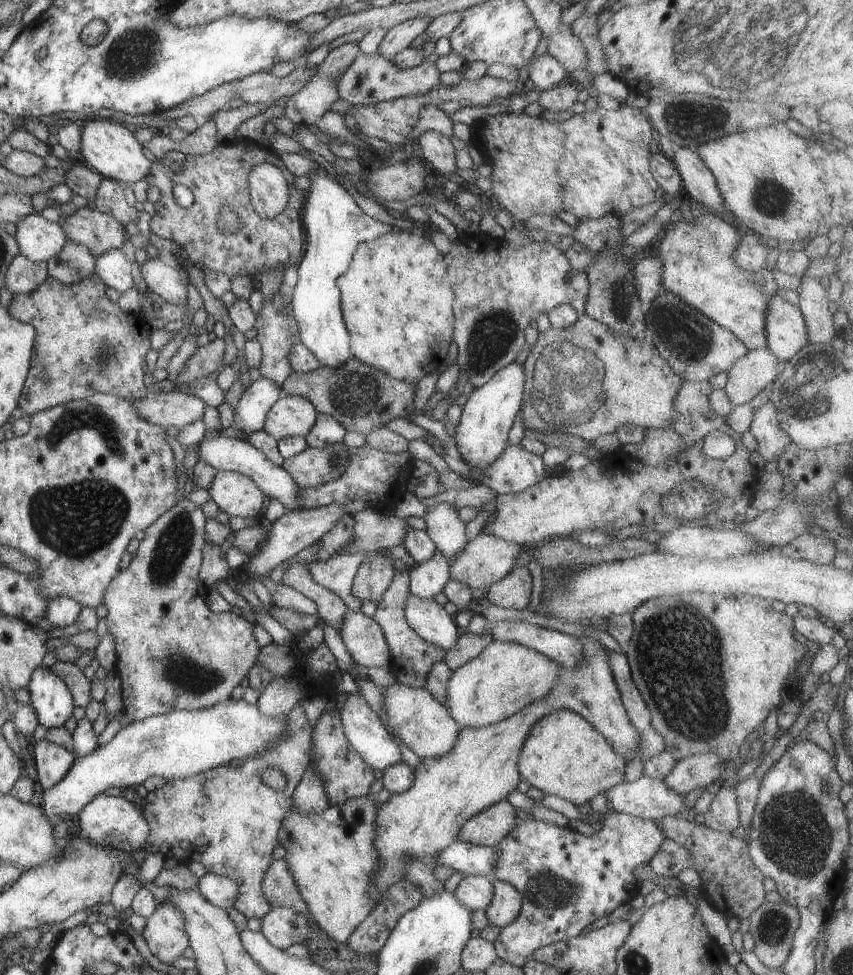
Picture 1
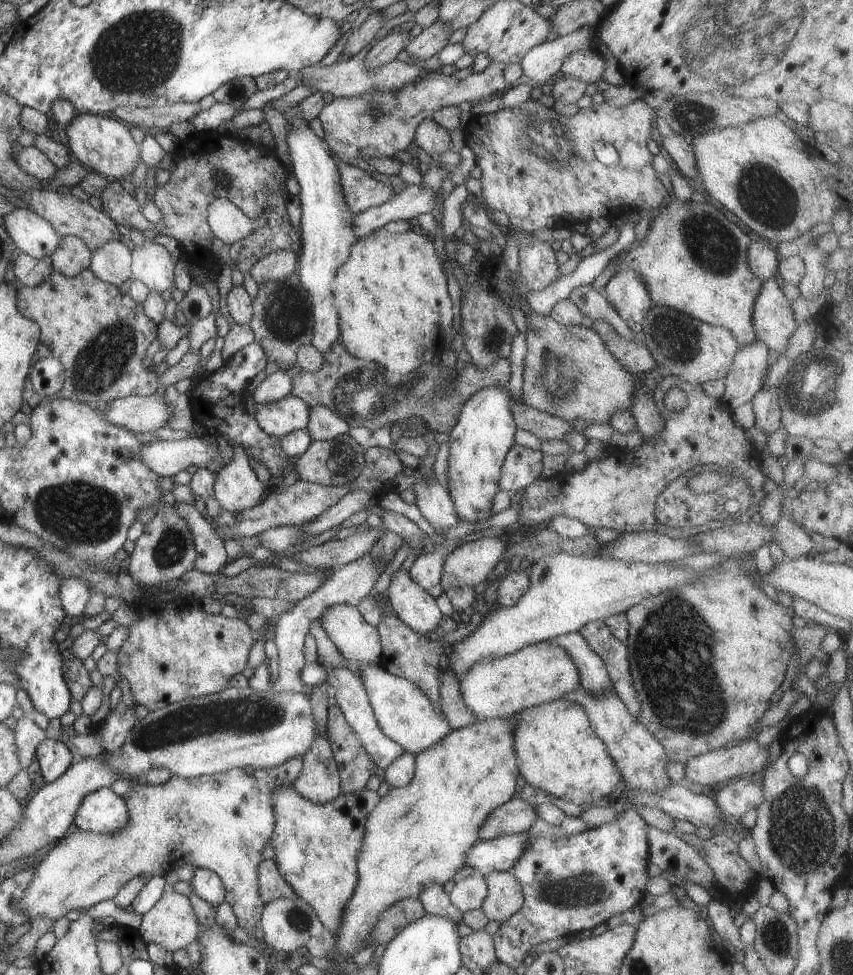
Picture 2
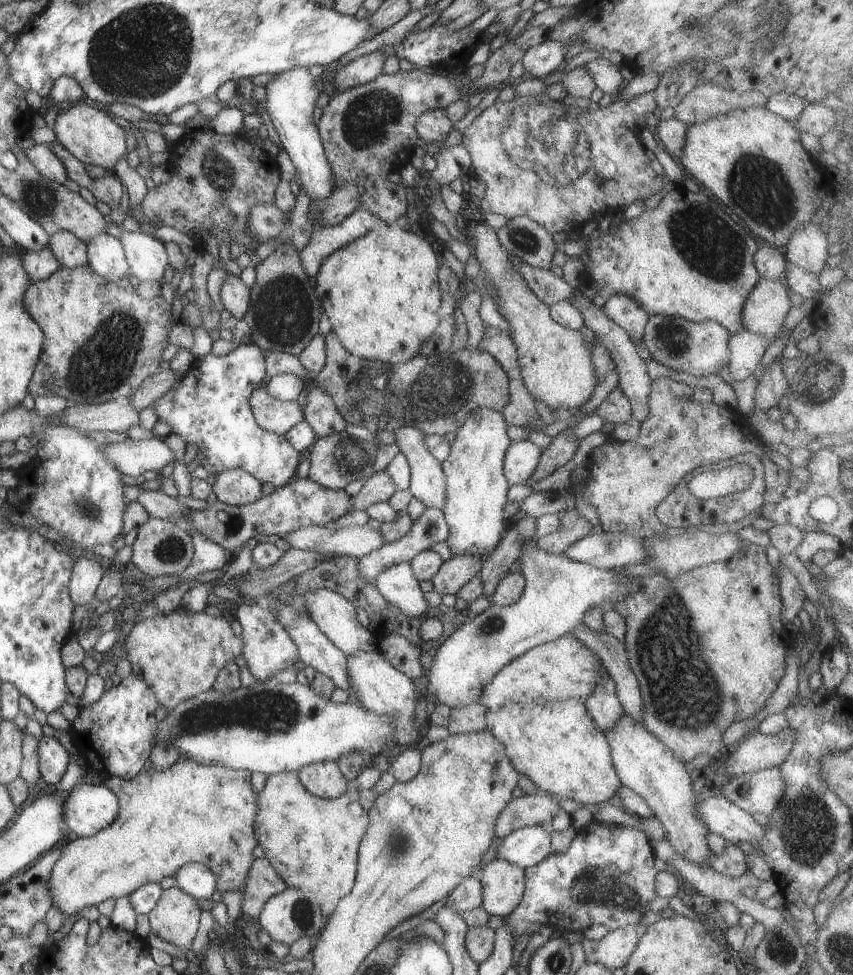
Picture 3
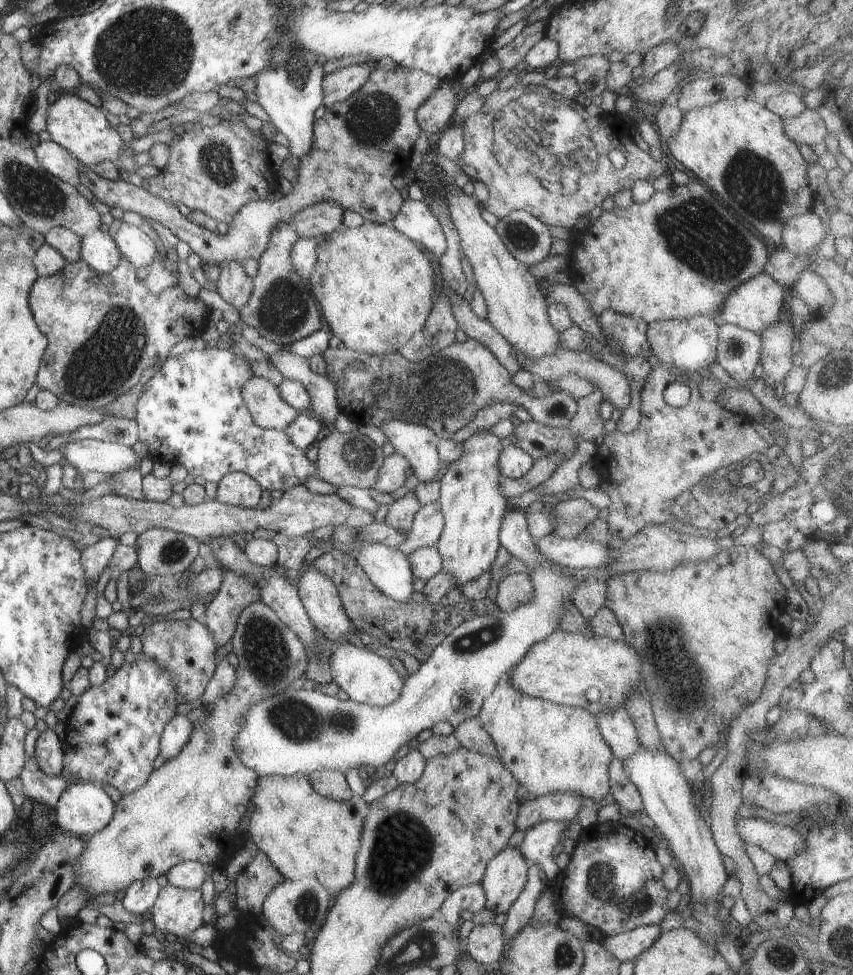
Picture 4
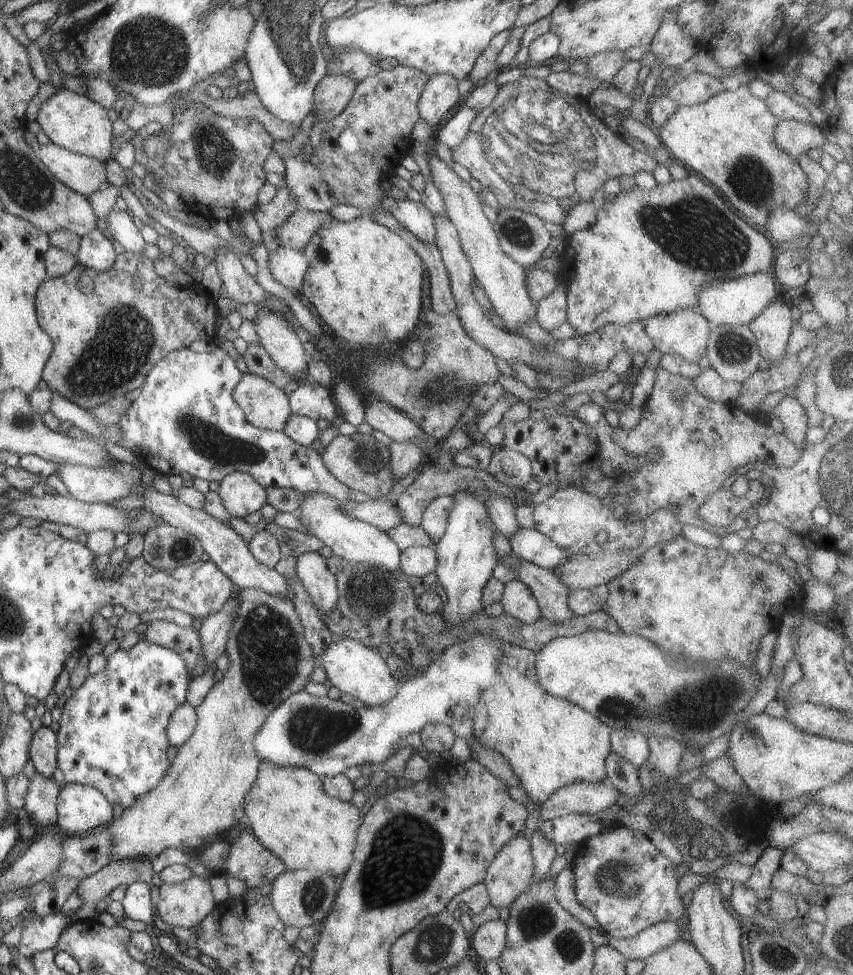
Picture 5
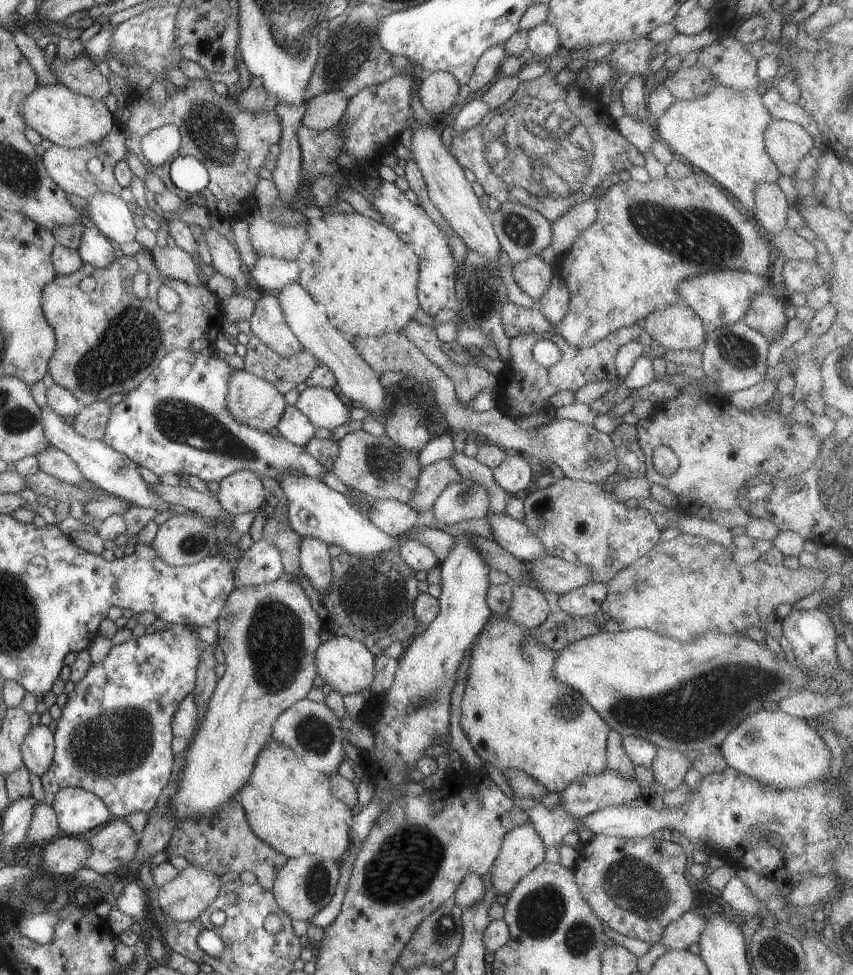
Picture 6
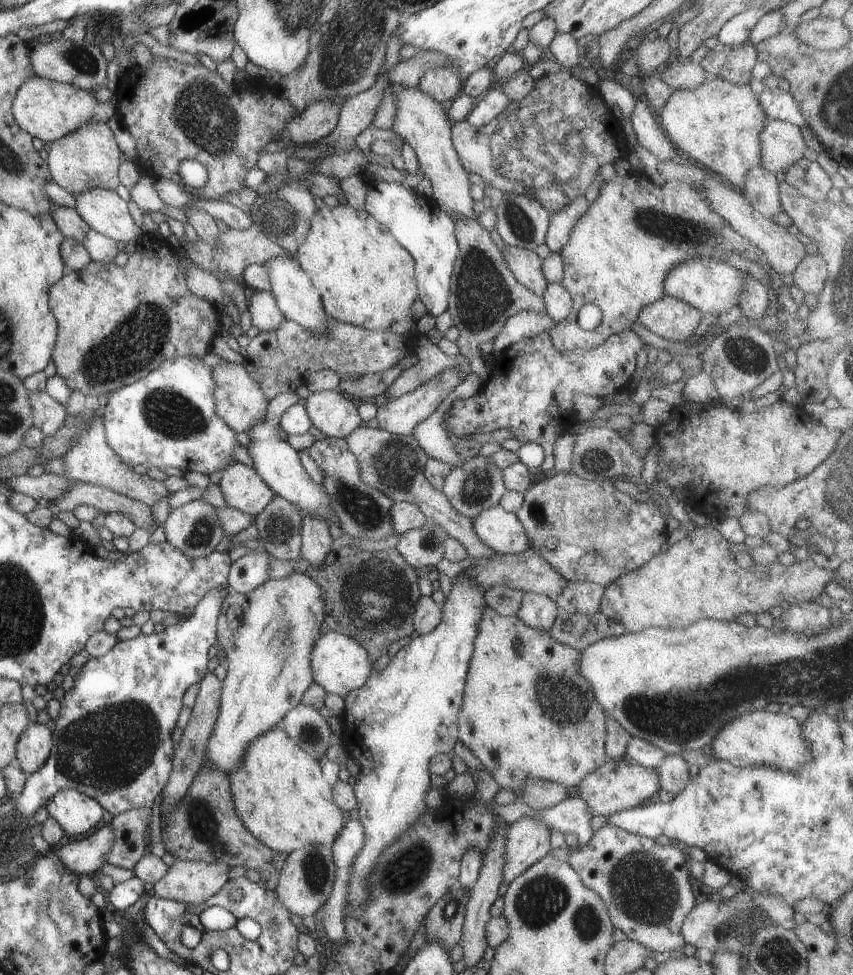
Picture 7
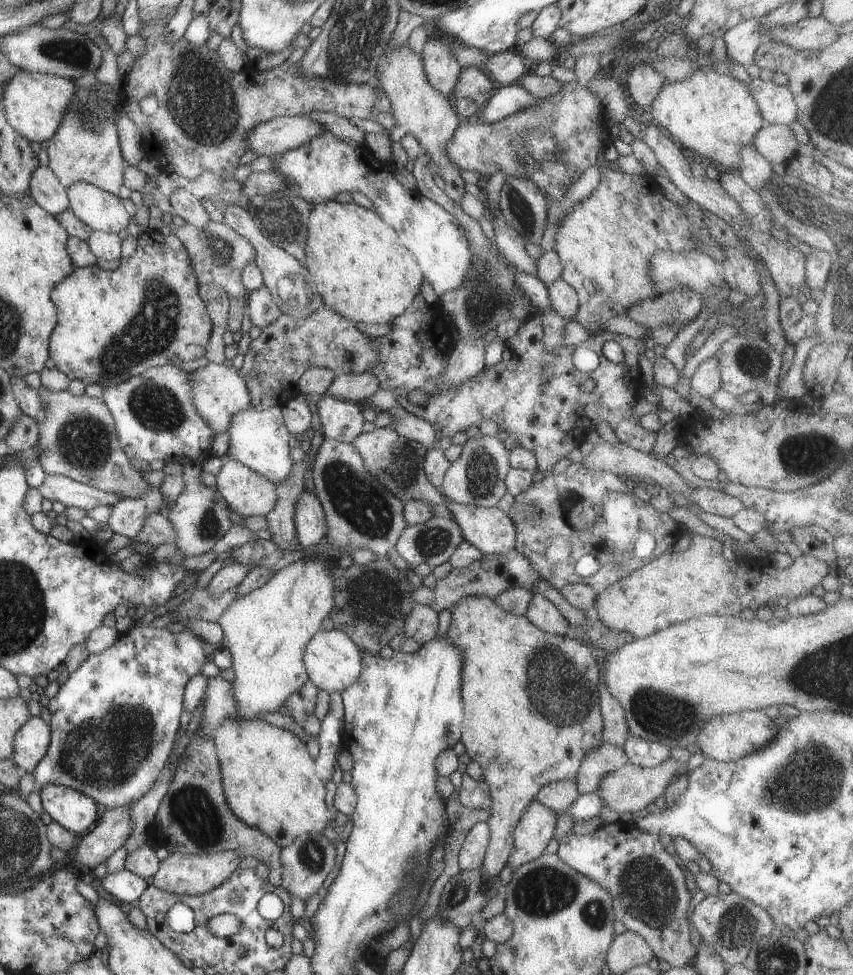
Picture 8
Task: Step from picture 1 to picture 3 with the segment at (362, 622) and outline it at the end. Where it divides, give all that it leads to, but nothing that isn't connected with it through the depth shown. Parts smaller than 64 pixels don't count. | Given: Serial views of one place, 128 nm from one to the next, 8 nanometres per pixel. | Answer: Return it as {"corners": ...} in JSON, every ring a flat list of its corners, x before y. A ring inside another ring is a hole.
{"corners":[[327,588,313,590,303,595,308,609,308,618,321,630,321,633,345,656,355,652,372,652,377,649,378,635,368,632,357,620,357,612,351,602]]}

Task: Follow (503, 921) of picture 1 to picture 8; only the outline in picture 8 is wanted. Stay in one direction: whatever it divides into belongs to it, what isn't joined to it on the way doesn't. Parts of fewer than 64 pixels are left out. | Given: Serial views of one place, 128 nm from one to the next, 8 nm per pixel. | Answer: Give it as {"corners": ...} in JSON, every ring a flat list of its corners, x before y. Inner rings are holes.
{"corners":[[534,800,530,802,512,831,512,848,506,863,512,872,548,851,556,816]]}

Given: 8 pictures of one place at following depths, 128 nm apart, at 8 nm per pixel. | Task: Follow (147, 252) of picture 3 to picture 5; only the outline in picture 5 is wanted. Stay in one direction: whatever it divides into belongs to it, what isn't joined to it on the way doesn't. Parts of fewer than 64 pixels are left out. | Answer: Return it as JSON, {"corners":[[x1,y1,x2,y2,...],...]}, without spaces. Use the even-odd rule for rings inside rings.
{"corners":[[112,208,105,216,107,227,104,232,123,246,125,251,142,254,146,243,131,217,132,215,127,210]]}

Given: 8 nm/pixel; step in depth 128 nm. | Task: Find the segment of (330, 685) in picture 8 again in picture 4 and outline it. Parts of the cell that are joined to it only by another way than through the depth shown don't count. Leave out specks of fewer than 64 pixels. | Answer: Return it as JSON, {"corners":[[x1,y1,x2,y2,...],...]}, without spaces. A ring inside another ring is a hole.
{"corners":[[344,643,336,646,329,658,332,682,357,703,366,703,373,707,385,707,397,701,401,695,404,680,391,667,387,659,373,654,369,650]]}

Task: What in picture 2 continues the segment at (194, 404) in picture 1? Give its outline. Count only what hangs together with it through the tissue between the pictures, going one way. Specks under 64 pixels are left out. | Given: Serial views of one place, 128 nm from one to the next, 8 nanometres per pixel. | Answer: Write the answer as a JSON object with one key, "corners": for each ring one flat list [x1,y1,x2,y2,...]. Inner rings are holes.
{"corners":[[130,395,100,405,105,419,133,433,153,432,164,427,173,408,162,395]]}

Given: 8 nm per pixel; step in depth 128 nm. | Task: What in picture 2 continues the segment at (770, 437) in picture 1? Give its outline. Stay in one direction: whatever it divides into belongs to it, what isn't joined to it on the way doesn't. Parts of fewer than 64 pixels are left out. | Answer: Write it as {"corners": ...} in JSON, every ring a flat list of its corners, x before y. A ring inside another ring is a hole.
{"corners":[[769,388,759,390,751,398,754,426,766,436,771,435,780,427,780,389]]}

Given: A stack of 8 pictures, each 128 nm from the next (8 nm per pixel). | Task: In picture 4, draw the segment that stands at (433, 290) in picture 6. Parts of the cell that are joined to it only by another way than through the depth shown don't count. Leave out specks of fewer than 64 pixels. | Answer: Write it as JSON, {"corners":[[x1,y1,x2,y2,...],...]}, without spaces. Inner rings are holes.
{"corners":[[405,200,389,226,421,246,434,259,445,252,446,242,441,226,429,212,425,200]]}

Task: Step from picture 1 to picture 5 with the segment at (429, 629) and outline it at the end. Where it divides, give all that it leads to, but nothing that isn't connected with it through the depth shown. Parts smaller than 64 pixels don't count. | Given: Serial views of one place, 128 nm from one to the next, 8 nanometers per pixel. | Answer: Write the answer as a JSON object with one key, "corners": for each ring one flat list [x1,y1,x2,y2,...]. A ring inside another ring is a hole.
{"corners":[[319,492,301,494,299,506,293,514,298,522,307,530,307,534,315,536,323,542,332,554,351,562,369,562,375,567,381,566,387,572,402,572,399,568,400,550,387,536,386,532,355,518,349,518,341,510,342,502]]}

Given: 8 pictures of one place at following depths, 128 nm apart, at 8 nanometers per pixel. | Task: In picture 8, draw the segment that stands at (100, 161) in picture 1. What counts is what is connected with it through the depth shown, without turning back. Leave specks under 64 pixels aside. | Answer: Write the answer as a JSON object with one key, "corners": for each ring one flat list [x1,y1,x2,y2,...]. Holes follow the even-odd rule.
{"corners":[[23,69,4,88,4,112,8,124,26,140,38,143,49,141,57,128,60,128,69,100,72,100,76,92,76,86,71,79,31,73]]}

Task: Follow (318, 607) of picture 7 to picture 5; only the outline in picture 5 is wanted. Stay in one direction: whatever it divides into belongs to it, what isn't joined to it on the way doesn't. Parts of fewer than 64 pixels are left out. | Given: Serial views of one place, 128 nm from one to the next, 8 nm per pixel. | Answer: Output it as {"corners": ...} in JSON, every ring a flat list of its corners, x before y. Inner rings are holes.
{"corners":[[241,588,237,591,237,610,229,626,229,638,225,644,229,661,222,678,215,681,201,703,195,707,196,725,193,734,178,747,169,768,161,780,147,794,139,796,131,808,124,808,106,825,111,840,111,861,119,858,153,860,162,850,175,848,181,852,196,852,199,846,211,842,215,836,227,832,243,816,245,793,256,779,259,758,253,748,253,736,261,728,265,717,285,698,303,691,310,674,317,666,316,658,303,636,303,628,289,598,271,596,257,588]]}

